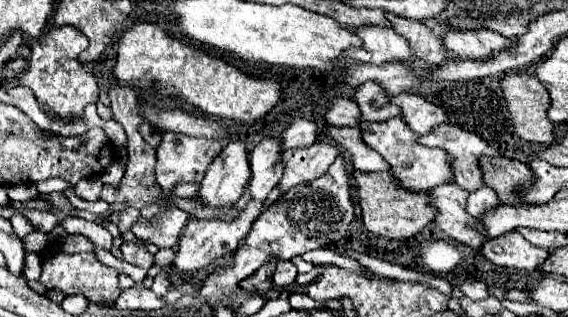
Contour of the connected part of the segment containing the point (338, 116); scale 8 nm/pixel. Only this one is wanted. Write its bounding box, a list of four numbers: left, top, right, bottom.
[324,98,360,126]

